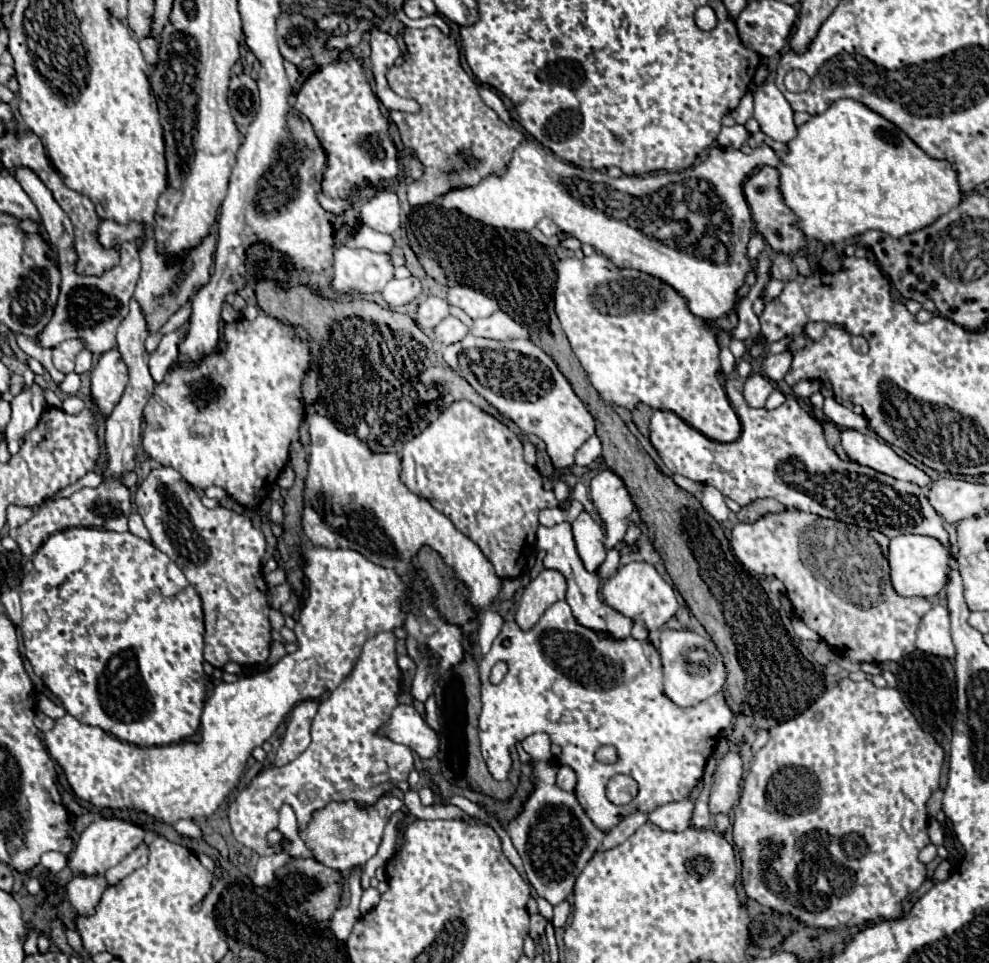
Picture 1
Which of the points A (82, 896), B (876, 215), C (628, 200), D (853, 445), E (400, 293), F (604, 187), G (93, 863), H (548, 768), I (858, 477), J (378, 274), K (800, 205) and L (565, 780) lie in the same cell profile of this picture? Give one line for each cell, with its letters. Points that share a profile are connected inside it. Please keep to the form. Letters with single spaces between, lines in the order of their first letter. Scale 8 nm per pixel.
A
B K
C F
D
E
G
H
I
J
L

